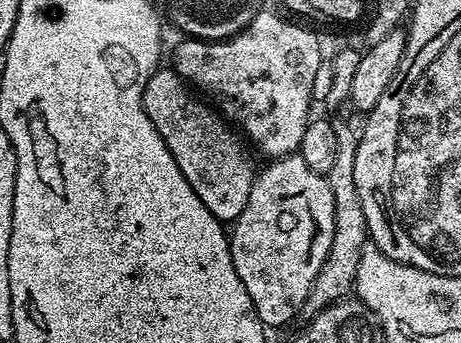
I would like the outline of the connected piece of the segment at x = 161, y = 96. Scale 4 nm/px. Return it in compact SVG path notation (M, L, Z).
M159 67L144 87L142 106L144 111L148 111L148 119L152 119L152 127L156 127L164 143L168 143L168 151L172 151L172 159L176 159L176 167L184 171L184 179L188 179L188 183L192 183L192 191L200 195L200 203L204 203L204 207L208 207L219 221L233 223L240 211L248 207L248 195L252 195L256 168L250 158L251 150L247 142L233 128L230 130L225 125L227 122L201 96L193 95L198 96L173 68Z

